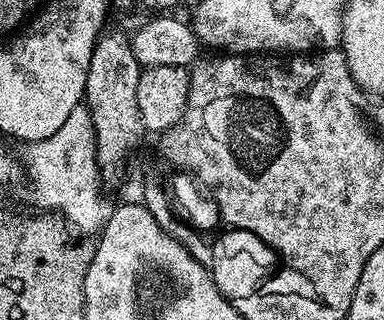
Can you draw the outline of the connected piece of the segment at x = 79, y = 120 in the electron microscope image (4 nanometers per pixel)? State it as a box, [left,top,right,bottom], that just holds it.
[24,105,112,237]

